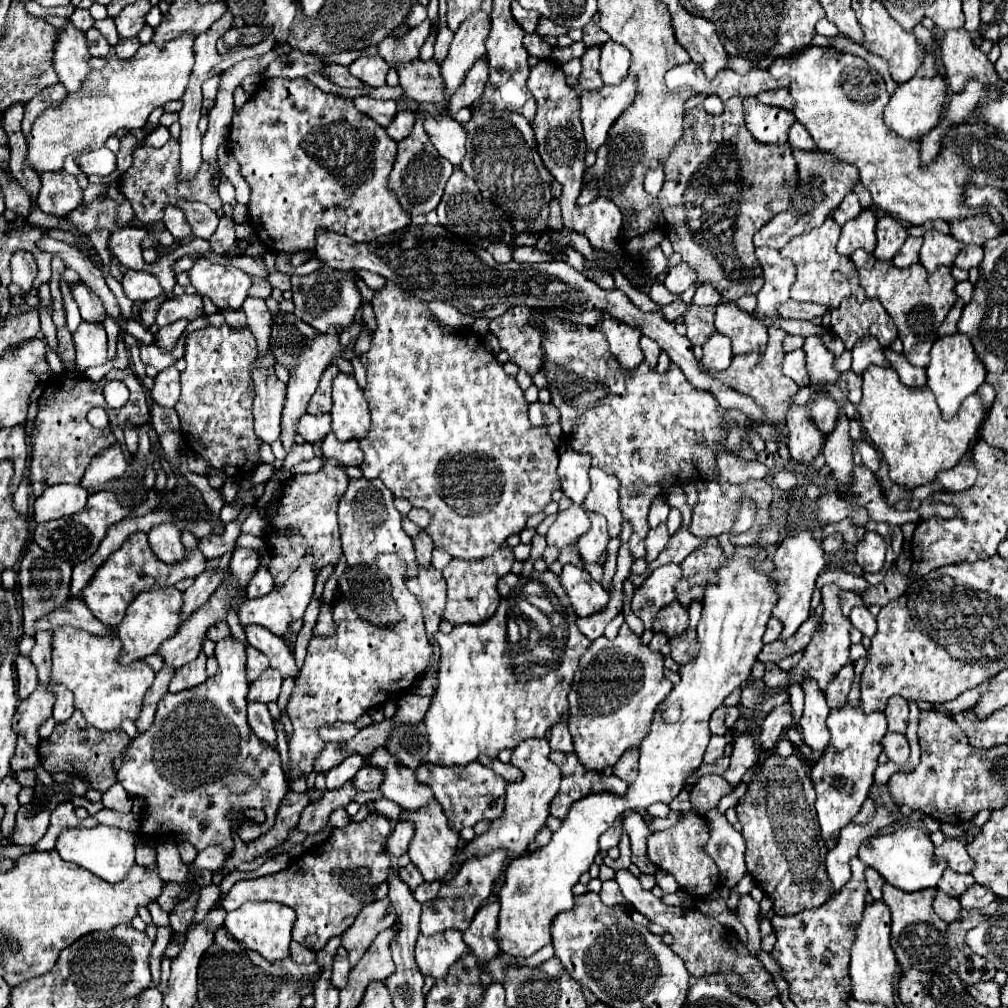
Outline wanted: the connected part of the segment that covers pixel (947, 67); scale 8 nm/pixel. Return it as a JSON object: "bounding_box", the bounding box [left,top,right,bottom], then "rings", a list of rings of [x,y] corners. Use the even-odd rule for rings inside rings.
{"bounding_box":[940,28,998,92],"rings":[[[964,28],[944,34],[940,42],[940,60],[952,92],[960,92],[968,78],[978,78],[986,86],[998,82],[994,64],[974,44],[974,40]]]}

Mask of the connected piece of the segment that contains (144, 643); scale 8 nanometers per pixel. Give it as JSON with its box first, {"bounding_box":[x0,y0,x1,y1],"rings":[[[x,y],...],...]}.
{"bounding_box":[118,586,182,664],"rings":[[[174,586],[170,588],[150,588],[146,592],[140,592],[136,600],[128,606],[124,620],[118,626],[118,638],[122,642],[122,664],[130,664],[134,660],[146,658],[154,652],[158,652],[162,640],[174,636],[180,624],[180,612],[182,612],[182,592]]]}

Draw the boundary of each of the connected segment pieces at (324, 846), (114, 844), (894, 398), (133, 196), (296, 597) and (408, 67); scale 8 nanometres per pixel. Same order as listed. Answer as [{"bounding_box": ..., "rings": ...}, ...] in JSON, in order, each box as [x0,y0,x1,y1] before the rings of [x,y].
[{"bounding_box":[220,812,392,950],"rings":[[[372,812],[362,822],[350,822],[344,830],[334,830],[320,846],[306,850],[300,858],[292,860],[282,872],[240,880],[232,890],[220,894],[220,904],[226,910],[240,908],[246,900],[276,900],[296,912],[292,938],[310,950],[322,950],[332,936],[342,934],[358,916],[358,912],[374,900],[374,888],[386,882],[392,862],[386,854],[386,840],[392,832],[390,820]]]},{"bounding_box":[56,824,140,884],"rings":[[[98,824],[94,828],[84,828],[84,826],[64,828],[56,840],[56,852],[60,854],[62,860],[74,862],[110,884],[118,884],[134,866],[134,852],[136,852],[138,836],[140,832],[126,832],[122,828],[104,826],[104,824]]]},{"bounding_box":[856,366,984,488],"rings":[[[870,366],[862,378],[862,400],[856,410],[868,438],[882,450],[884,460],[890,466],[892,482],[908,488],[922,486],[934,480],[938,470],[950,470],[962,460],[984,420],[980,394],[968,396],[962,402],[956,418],[944,420],[930,388],[906,388],[894,368]]]},{"bounding_box":[120,140,222,226],"rings":[[[176,140],[166,142],[162,148],[146,148],[146,146],[142,146],[140,150],[134,150],[134,164],[132,164],[132,168],[128,172],[124,172],[120,176],[120,190],[130,200],[132,208],[136,212],[136,218],[144,226],[160,222],[162,216],[164,216],[164,212],[162,212],[164,206],[166,204],[176,204],[178,198],[206,202],[210,208],[220,210],[222,200],[220,200],[218,192],[212,190],[210,166],[202,164],[198,176],[190,184],[180,184],[176,180],[178,168],[180,168],[180,154],[178,154],[178,142]]]},{"bounding_box":[240,552,316,636],"rings":[[[306,552],[306,556],[302,556],[298,568],[290,574],[290,578],[280,586],[280,588],[274,588],[270,594],[262,596],[262,598],[256,598],[256,600],[246,600],[242,602],[240,606],[240,624],[260,624],[264,628],[268,628],[270,632],[282,636],[286,634],[288,630],[288,624],[292,620],[298,620],[304,616],[304,610],[314,594],[314,580],[316,580],[316,572],[314,572],[314,558],[310,556],[310,552]]]},{"bounding_box":[396,58,446,104],"rings":[[[414,58],[410,62],[396,64],[396,72],[400,76],[400,86],[404,88],[406,96],[416,102],[432,102],[442,104],[446,100],[444,82],[440,76],[440,66],[436,60],[420,60]]]}]

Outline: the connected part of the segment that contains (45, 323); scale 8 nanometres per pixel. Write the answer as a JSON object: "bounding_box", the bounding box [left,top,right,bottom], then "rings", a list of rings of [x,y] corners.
{"bounding_box":[39,306,58,352],"rings":[[[52,306],[39,311],[41,321],[41,332],[46,337],[48,345],[56,352],[58,348],[56,327],[52,321]]]}

